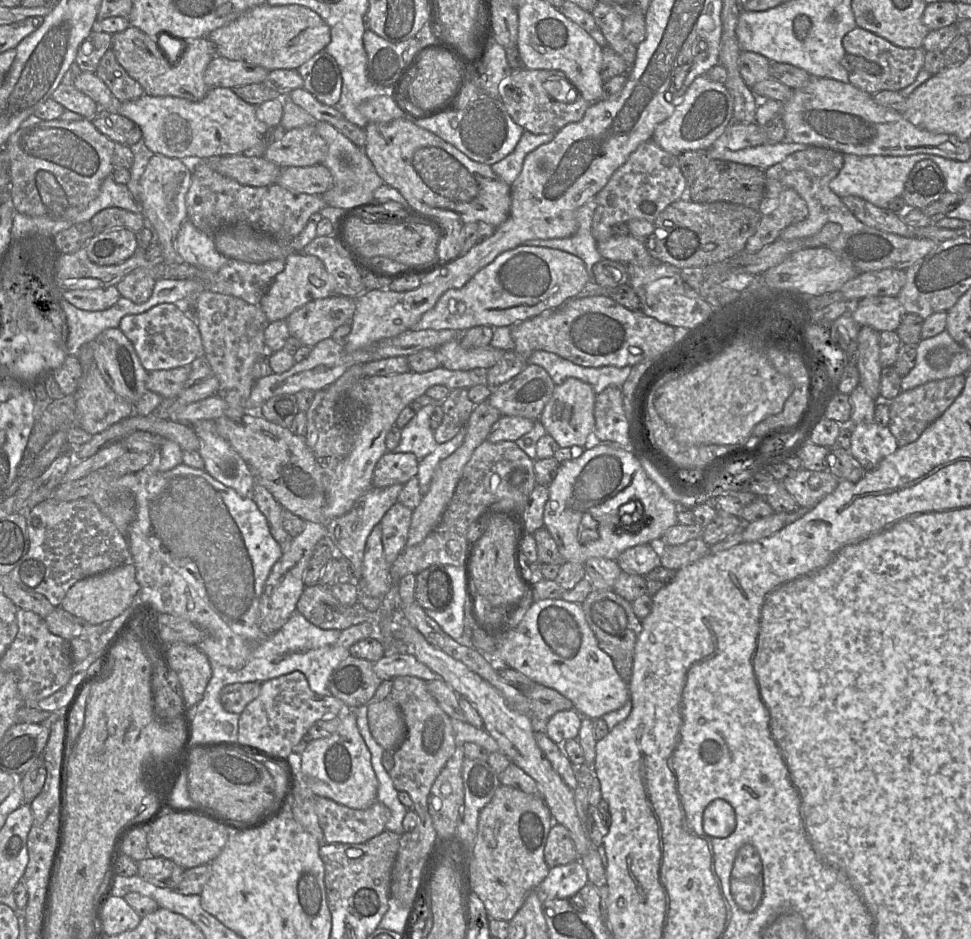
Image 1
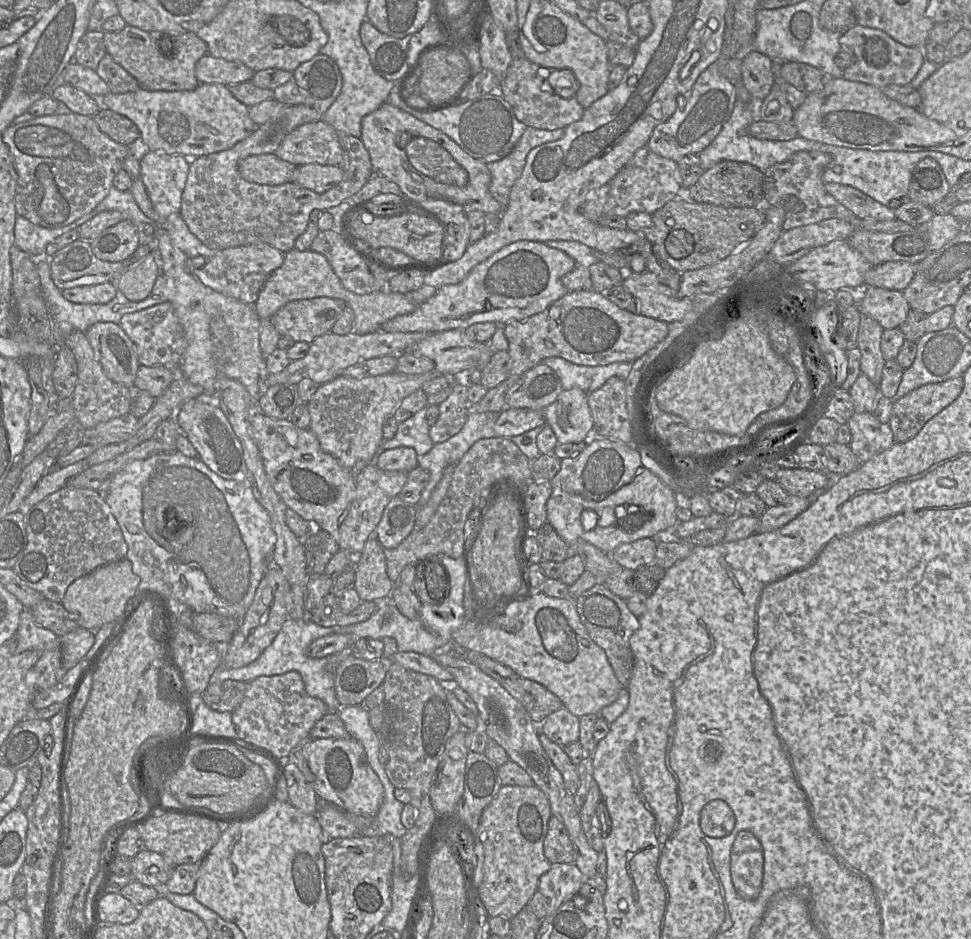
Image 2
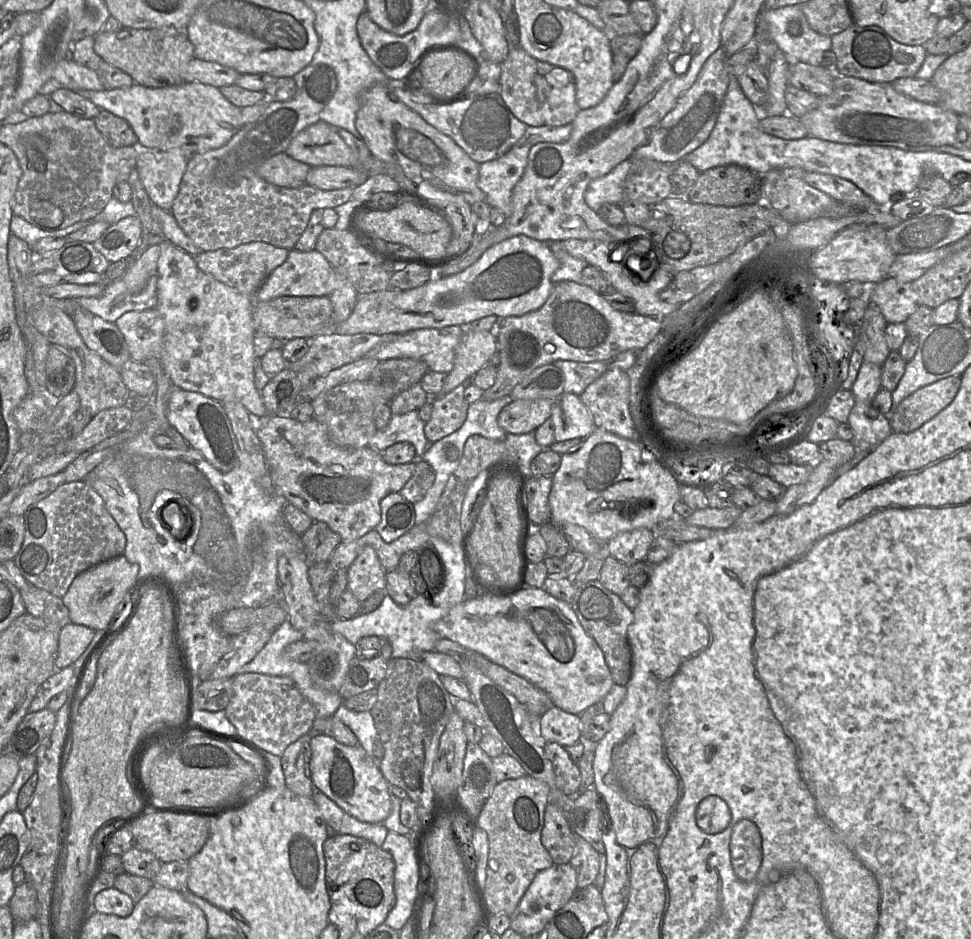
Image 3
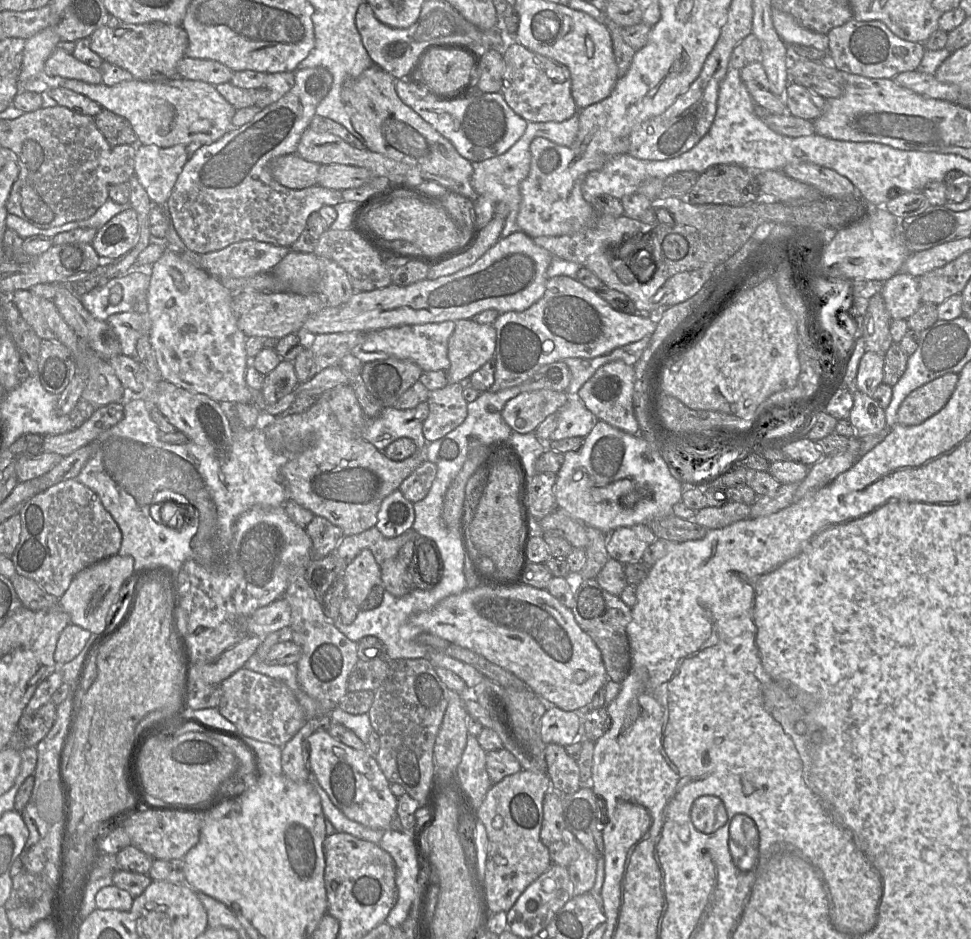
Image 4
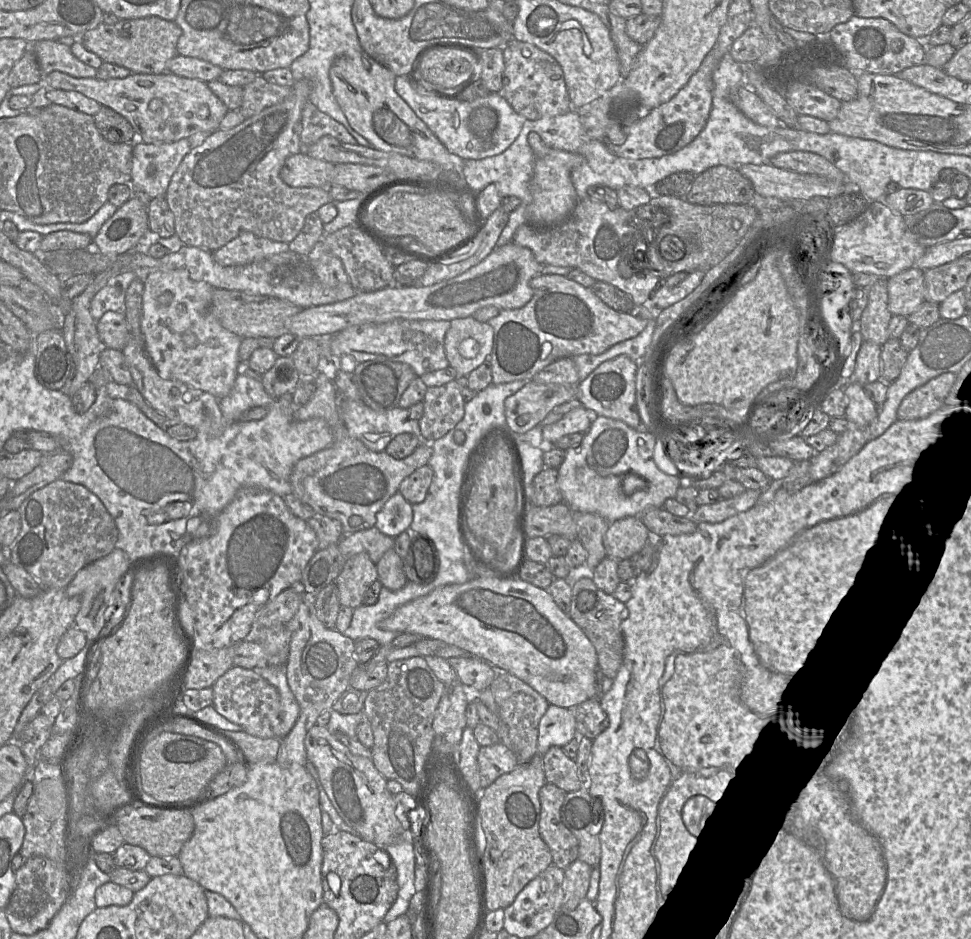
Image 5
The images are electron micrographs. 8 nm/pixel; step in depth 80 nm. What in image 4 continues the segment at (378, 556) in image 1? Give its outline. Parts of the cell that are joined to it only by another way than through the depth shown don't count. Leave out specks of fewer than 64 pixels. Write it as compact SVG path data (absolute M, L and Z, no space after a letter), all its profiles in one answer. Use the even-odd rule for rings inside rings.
M364 549L347 564L343 578L346 597L360 606L371 589L382 584L381 566L376 562L372 552Z

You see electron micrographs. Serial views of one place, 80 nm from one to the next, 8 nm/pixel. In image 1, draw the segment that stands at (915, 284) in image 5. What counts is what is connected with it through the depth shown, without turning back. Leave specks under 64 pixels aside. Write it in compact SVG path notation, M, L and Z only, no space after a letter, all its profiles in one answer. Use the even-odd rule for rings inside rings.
M871 296L850 307L853 320L859 327L868 326L878 333L896 331L906 311L897 297Z

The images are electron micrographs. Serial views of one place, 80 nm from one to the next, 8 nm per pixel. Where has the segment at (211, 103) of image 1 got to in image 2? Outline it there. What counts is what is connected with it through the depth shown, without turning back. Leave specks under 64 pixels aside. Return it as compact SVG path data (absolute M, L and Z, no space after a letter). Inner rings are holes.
M201 84L188 91L149 91L139 88L127 93L109 93L95 96L99 109L112 110L130 119L139 129L141 140L150 151L166 154L180 154L187 157L189 164L200 156L230 149L241 140L253 133L256 125L249 116L249 108L238 101L223 84Z

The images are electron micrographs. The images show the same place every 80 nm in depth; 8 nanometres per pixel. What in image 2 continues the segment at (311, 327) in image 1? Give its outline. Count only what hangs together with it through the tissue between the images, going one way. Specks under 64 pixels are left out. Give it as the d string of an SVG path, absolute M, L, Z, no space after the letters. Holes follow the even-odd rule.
M329 297L295 300L281 307L269 319L269 322L281 336L289 336L295 342L307 342L310 344L315 338L331 332L333 325L339 319L346 306L344 301Z

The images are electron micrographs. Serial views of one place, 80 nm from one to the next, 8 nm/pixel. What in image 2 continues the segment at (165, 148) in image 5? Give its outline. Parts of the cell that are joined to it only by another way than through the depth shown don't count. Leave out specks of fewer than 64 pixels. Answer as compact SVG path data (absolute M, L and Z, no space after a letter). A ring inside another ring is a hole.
M150 151L140 159L141 179L161 217L180 212L189 167L187 157L180 154Z

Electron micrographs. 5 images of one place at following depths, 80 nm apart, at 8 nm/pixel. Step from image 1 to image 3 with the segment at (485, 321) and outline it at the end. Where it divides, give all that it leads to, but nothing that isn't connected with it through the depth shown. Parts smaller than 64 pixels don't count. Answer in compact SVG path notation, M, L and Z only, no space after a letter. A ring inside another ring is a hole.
M516 235L489 247L475 263L459 273L443 277L434 276L422 286L409 290L388 288L358 295L349 318L340 323L331 321L329 331L324 332L335 334L403 334L423 328L468 325L472 321L489 315L496 315L499 318L522 316L539 309L546 302L554 286L551 276L558 267L559 261L548 247L547 242L526 235Z

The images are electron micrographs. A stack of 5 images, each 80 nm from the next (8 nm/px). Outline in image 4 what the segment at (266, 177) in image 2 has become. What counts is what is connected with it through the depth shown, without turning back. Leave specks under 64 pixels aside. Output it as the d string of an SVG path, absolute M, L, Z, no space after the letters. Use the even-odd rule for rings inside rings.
M294 153L274 159L270 164L270 172L279 184L290 189L301 190L317 185L320 166Z

